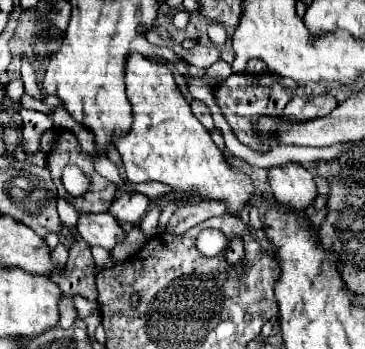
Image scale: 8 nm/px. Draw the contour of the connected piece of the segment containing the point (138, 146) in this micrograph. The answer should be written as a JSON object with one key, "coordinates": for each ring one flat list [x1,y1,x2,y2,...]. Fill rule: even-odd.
{"coordinates":[[128,54,126,62,126,96,132,104,132,130,116,138,116,148,122,156,126,178,130,182,164,182,176,190,178,196,198,192,206,200,222,200,230,214,250,200,254,184,252,178,234,170,222,150,212,142,206,130,192,114,190,104,178,90,172,72,164,62,144,58,142,54]]}

